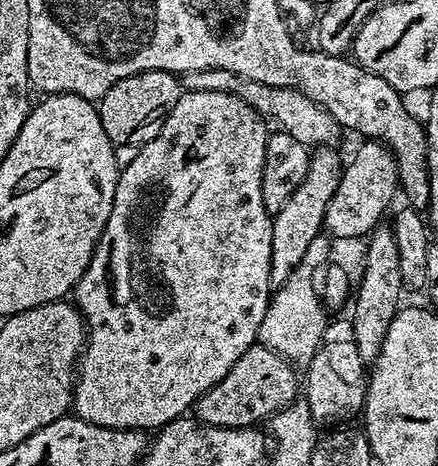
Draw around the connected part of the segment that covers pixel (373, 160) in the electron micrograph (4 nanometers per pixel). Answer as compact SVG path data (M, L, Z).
M369 140L353 154L353 159L348 159L347 165L341 171L339 188L335 188L335 196L331 196L331 204L327 204L325 213L324 229L329 230L337 238L361 238L372 234L376 226L382 225L385 209L393 202L393 197L398 197L399 187L397 185L397 162L389 147L376 141Z

